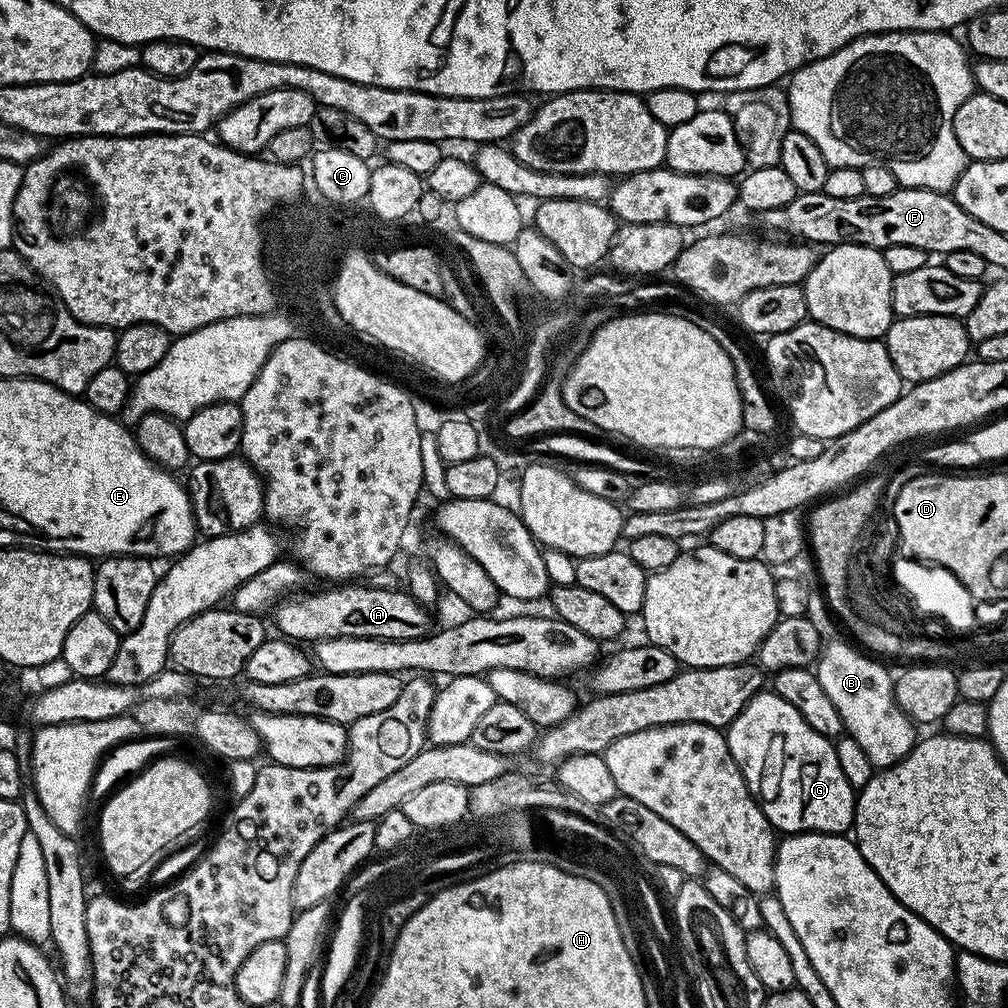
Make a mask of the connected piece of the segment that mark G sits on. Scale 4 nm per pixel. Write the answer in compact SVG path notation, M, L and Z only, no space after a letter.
M771 690L758 693L745 706L742 714L734 718L734 722L726 729L730 754L744 775L748 789L752 791L760 803L762 814L771 822L773 829L780 834L795 834L797 832L831 832L844 834L853 827L856 819L857 793L846 782L846 774L842 774L842 766L838 766L836 745L831 739L818 734L786 702Z

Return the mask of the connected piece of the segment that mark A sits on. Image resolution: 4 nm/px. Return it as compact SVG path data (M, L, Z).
M348 582L343 586L327 588L330 589L326 592L312 592L309 596L292 594L276 605L274 615L281 637L293 642L315 642L330 638L417 640L429 635L429 609L418 603L407 591L374 588L364 582Z

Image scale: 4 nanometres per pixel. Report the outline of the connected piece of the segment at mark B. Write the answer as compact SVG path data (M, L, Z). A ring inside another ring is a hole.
M832 640L829 644L827 641L821 647L820 655L816 657L814 671L822 690L826 690L830 702L834 702L838 718L842 718L844 732L852 736L858 746L862 746L873 769L883 770L902 762L902 758L910 754L918 739L918 728L896 704L893 673L888 673L876 661L879 659L857 650L845 640Z

